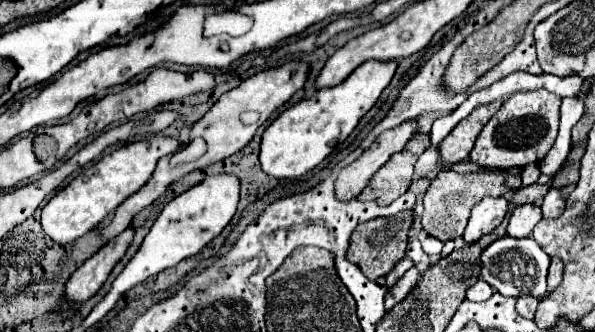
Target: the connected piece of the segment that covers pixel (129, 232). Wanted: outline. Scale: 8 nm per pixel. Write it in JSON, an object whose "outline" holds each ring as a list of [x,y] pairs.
{"outline":[[[128,227],[126,231],[116,235],[116,239],[110,239],[104,247],[100,247],[100,251],[92,255],[92,259],[88,259],[82,267],[78,267],[76,273],[72,273],[66,283],[66,297],[74,303],[88,301],[108,279],[114,265],[124,257],[132,239],[134,227]]]}

